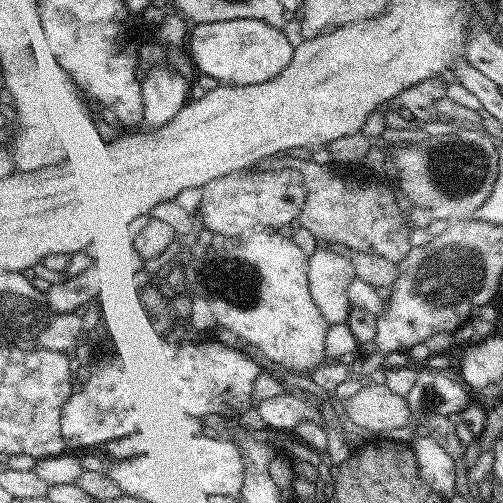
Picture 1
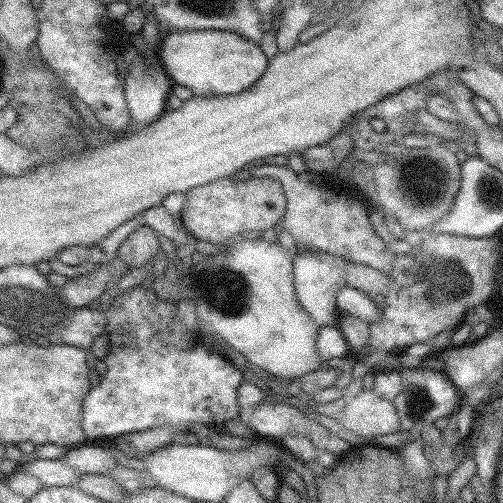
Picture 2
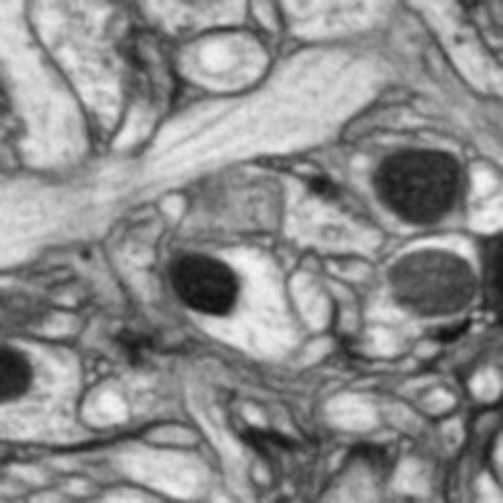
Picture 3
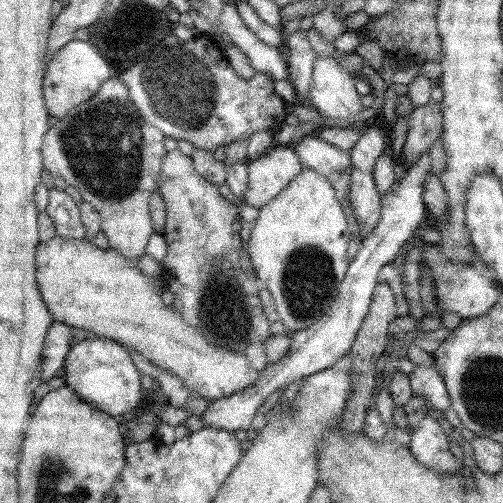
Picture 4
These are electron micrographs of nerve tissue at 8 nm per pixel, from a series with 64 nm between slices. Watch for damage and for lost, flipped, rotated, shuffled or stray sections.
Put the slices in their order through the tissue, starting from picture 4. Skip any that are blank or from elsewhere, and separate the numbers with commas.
4, 3, 1, 2

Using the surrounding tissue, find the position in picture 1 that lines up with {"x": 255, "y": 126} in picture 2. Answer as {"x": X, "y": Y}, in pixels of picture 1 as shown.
{"x": 277, "y": 117}

